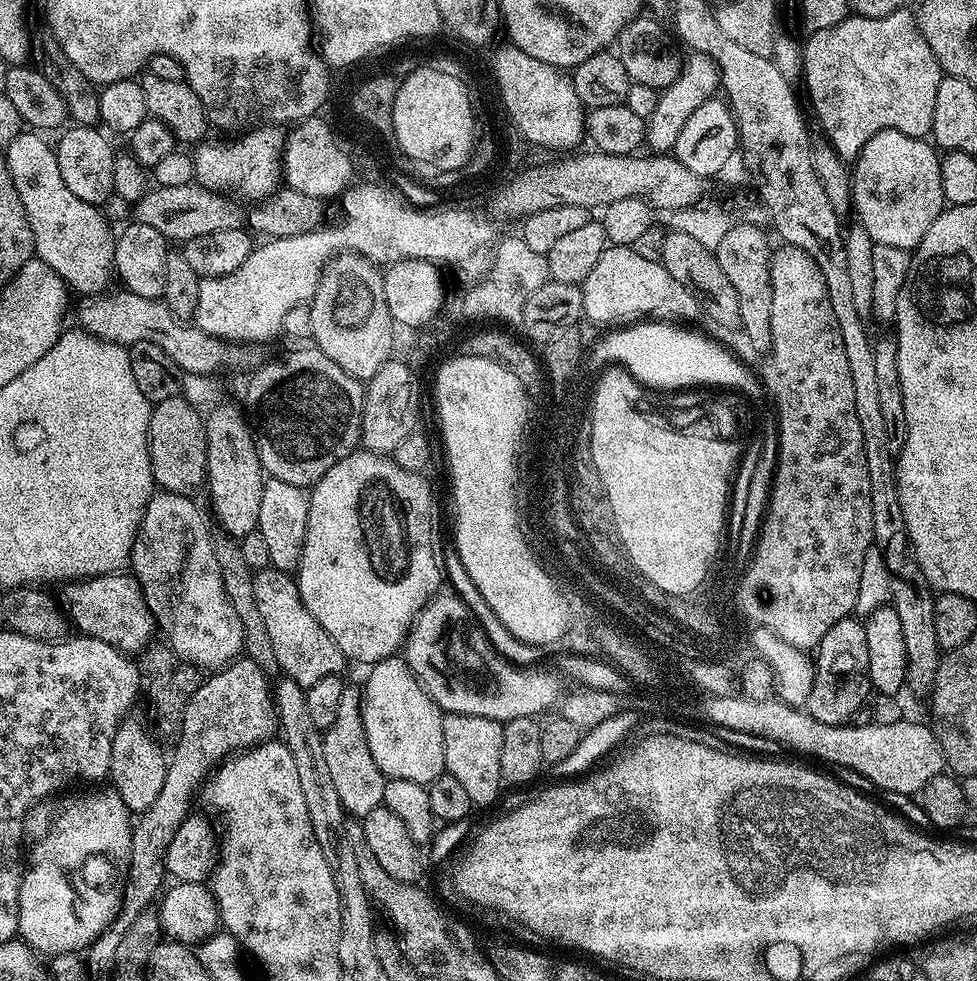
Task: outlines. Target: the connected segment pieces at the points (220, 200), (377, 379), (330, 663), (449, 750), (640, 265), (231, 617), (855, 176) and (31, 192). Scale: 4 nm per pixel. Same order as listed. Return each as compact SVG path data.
M195 182L186 186L152 186L135 202L135 219L146 226L154 226L154 230L158 230L158 234L165 236L169 242L183 242L229 227L224 203L226 200L221 193L212 192Z
M389 359L366 384L360 438L363 447L370 452L391 454L398 442L406 438L406 434L415 432L418 428L416 415L420 412L420 388L416 385L415 374L396 359Z
M267 566L253 575L252 582L258 614L262 614L266 634L270 634L274 658L278 658L280 672L305 690L314 686L318 678L337 675L341 671L339 668L346 664L346 657L336 649L336 644L328 637L326 630L318 626L310 610L306 610L295 579L289 573Z
M450 712L444 716L442 722L444 770L465 788L466 795L472 799L473 805L492 804L500 796L503 729L501 721L474 714Z
M630 246L605 247L582 287L584 316L596 324L631 326L648 317L660 322L688 322L684 320L692 320L701 315L698 302L692 297L692 289L670 278L660 260L642 258Z
M163 490L157 491L148 499L140 529L136 531L136 540L132 543L130 572L144 591L155 623L164 624L164 632L168 635L167 647L174 649L195 668L219 670L227 668L244 651L242 622L238 622L238 613L234 606L230 606L226 590L222 590L222 570L218 570L218 561L214 559L214 549L211 548L208 537L209 521L204 520L194 501L192 496Z
M893 128L874 134L862 146L850 168L852 208L859 227L870 234L873 244L912 250L946 207L942 194L940 156L927 139L902 134Z
M36 130L20 131L8 144L2 158L8 163L14 190L18 190L18 198L22 198L22 210L26 210L34 234L35 255L62 277L73 293L85 292L85 297L91 298L103 293L109 287L107 284L114 280L114 228L112 232L97 205L82 202L82 198L77 198L67 188L58 171L55 147L40 136L43 135Z

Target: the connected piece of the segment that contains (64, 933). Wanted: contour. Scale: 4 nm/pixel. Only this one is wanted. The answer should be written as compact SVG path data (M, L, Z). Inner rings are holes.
M107 786L101 792L82 792L78 796L64 796L68 794L60 794L55 798L44 798L39 802L33 803L32 807L28 809L23 819L23 831L26 833L26 840L32 843L32 853L27 853L26 869L23 871L20 879L20 893L18 894L18 936L24 943L35 948L37 953L55 954L57 952L80 952L84 950L87 944L92 944L104 931L107 930L111 924L120 915L120 901L124 899L124 881L128 871L128 859L130 858L130 842L132 841L132 825L133 821L130 819L128 807L122 802L120 793L116 791L115 787ZM72 824L80 824L80 826L98 826L96 830L102 830L106 834L110 834L110 846L100 848L100 850L108 850L104 854L106 856L98 856L94 854L94 864L102 868L102 872L94 874L92 878L96 878L94 882L86 882L84 884L84 896L104 896L104 900L90 900L90 902L82 902L82 898L78 898L80 910L76 910L76 896L70 892L70 882L66 886L64 876L56 864L56 848L60 844L66 846L66 842L62 842L66 838L66 830Z

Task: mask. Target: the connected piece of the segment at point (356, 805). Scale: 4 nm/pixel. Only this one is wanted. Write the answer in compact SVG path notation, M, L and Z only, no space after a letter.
M344 687L334 722L323 729L322 735L322 751L326 754L326 763L338 790L338 798L342 798L345 813L352 818L363 818L370 814L370 810L381 807L386 778L382 770L378 770L378 762L374 762L374 754L370 754L370 746L366 742L366 730L362 722L362 692L359 687Z

